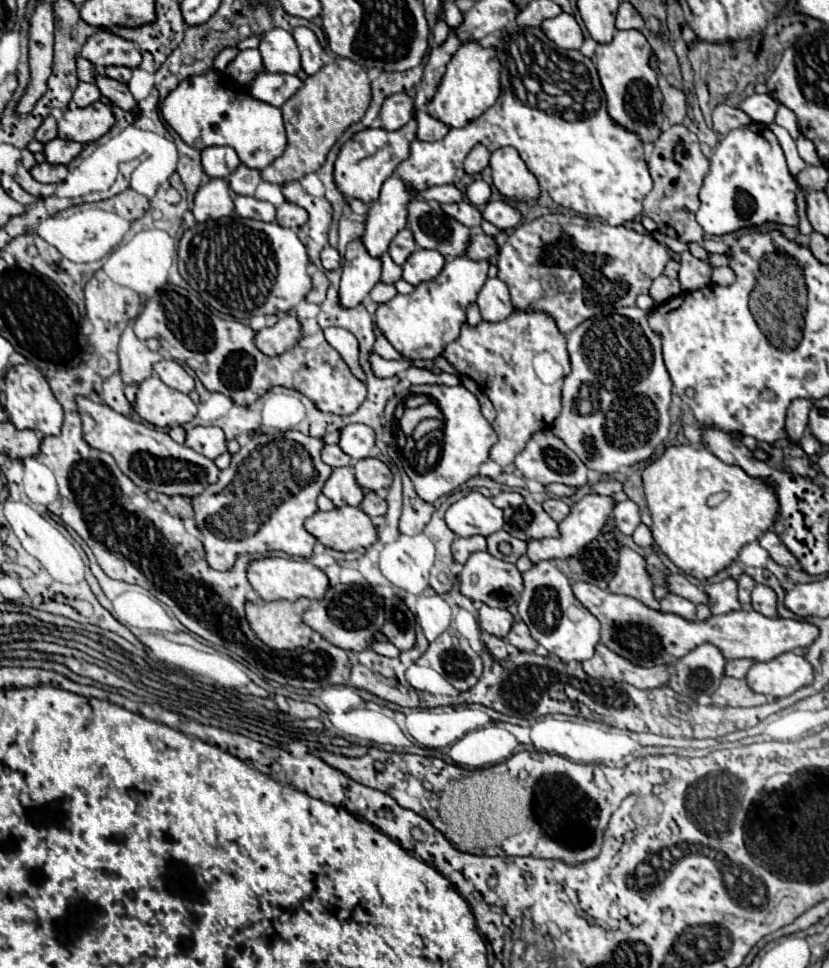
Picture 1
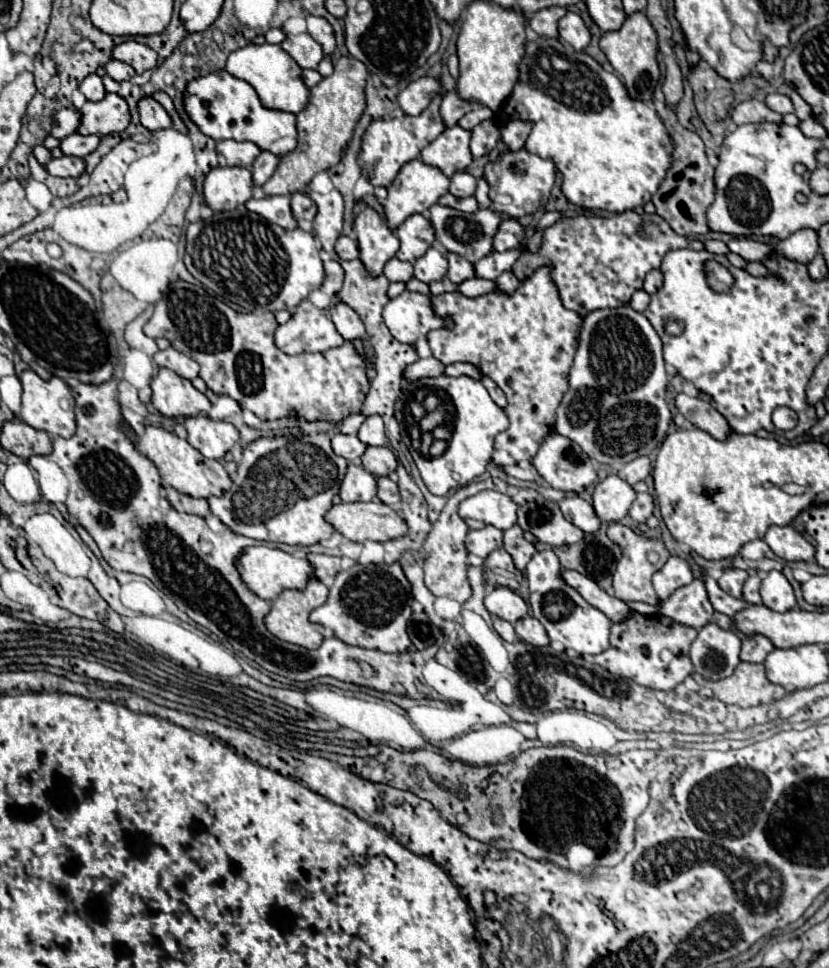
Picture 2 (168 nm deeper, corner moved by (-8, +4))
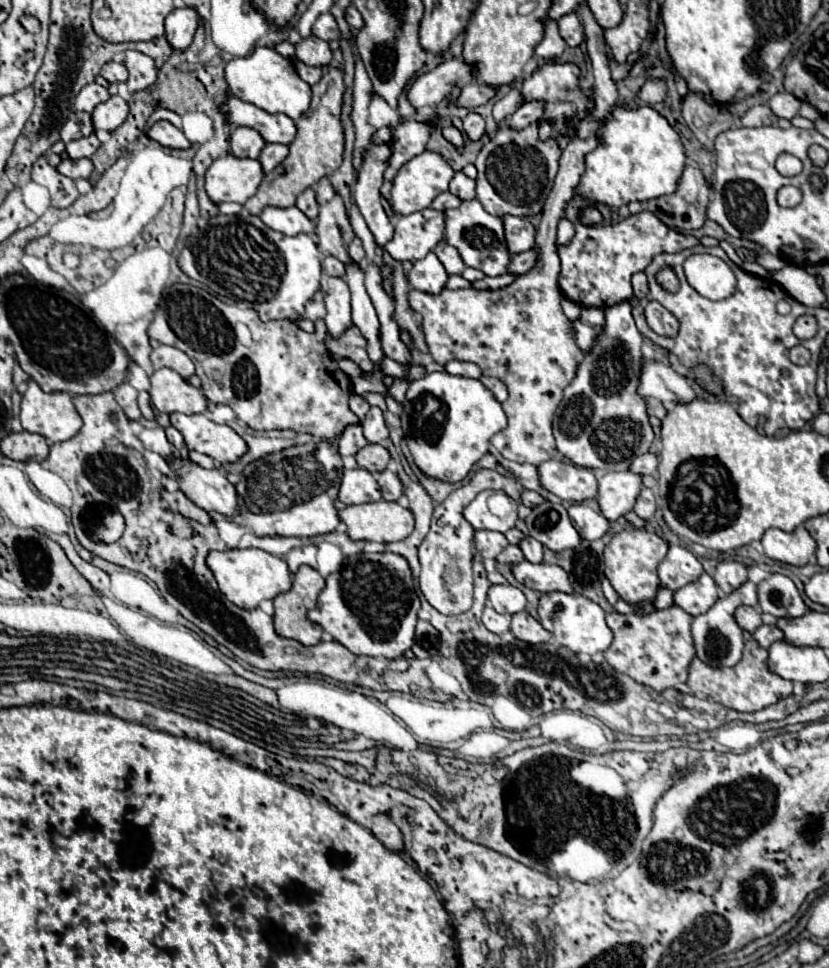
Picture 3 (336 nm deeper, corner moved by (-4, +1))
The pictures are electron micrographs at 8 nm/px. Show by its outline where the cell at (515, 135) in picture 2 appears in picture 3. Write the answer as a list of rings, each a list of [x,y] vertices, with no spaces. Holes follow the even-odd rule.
[[[526,102],[508,118],[508,126],[512,130],[522,130],[532,122],[536,122],[542,116],[542,110],[544,110],[542,102]]]

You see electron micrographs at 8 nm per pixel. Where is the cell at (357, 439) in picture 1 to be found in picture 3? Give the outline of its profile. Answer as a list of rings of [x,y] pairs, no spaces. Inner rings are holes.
[[[370,408],[368,410],[366,418],[362,420],[362,430],[364,430],[364,438],[370,444],[380,444],[380,442],[384,442],[388,438],[388,428],[384,424],[380,408]]]

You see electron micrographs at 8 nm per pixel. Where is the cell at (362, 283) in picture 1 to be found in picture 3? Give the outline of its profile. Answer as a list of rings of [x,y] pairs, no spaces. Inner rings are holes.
[[[380,128],[376,132],[376,142],[372,150],[364,158],[364,166],[358,174],[358,180],[354,184],[354,200],[360,208],[360,214],[364,216],[374,240],[378,246],[384,246],[390,242],[394,228],[380,204],[380,186],[382,186],[382,174],[386,170],[386,160],[390,156],[390,140],[392,130]]]

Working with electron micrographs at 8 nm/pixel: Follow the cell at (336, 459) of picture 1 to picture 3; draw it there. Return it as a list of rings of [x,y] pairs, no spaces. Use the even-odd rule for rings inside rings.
[[[346,426],[346,430],[342,432],[342,438],[338,440],[338,452],[340,456],[354,456],[366,444],[368,442],[362,436],[362,426]]]

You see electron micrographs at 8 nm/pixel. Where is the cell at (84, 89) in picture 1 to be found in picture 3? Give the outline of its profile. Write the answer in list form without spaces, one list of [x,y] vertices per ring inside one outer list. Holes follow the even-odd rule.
[[[92,82],[92,84],[86,84],[86,86],[78,92],[78,96],[76,96],[76,100],[74,100],[74,108],[76,108],[76,110],[82,110],[82,112],[92,112],[100,102],[106,102],[108,98],[110,98],[108,90],[102,88],[100,84]]]

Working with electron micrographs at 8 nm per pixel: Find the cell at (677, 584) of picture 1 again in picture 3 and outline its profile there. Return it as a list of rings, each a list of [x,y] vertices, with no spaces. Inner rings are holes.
[[[738,606],[738,610],[734,610],[734,618],[736,618],[738,626],[748,632],[754,632],[762,624],[758,612],[752,606]]]

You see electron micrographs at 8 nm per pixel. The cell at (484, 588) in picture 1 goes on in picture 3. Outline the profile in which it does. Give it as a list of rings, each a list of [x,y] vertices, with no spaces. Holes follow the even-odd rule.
[[[506,546],[498,556],[496,556],[496,562],[500,564],[512,564],[512,562],[522,562],[524,556],[522,556],[522,550],[518,546]]]

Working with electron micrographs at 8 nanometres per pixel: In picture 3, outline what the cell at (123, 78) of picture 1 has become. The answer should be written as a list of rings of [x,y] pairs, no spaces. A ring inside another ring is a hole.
[[[106,62],[100,70],[100,76],[104,76],[108,82],[126,82],[128,70],[124,64],[118,62]]]

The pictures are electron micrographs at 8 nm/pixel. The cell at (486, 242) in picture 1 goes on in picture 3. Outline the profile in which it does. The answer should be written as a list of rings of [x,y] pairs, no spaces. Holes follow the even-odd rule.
[[[504,216],[504,236],[506,236],[506,244],[510,254],[518,254],[518,252],[526,252],[534,246],[534,226],[524,220],[524,218],[516,218],[516,216]]]

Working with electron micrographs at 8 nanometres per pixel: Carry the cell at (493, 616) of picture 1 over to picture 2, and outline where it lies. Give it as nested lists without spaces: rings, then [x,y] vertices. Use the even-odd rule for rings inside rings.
[[[494,587],[484,597],[484,605],[492,615],[498,615],[510,623],[518,621],[528,613],[528,603],[508,587]]]

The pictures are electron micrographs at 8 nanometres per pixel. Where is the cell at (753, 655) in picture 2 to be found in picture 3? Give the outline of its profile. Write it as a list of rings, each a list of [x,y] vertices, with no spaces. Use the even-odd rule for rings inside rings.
[[[762,624],[760,628],[756,628],[756,632],[752,634],[752,638],[758,642],[758,646],[762,646],[764,650],[768,650],[770,644],[782,640],[784,636],[782,636],[782,632],[780,632],[776,626],[772,626],[772,624]]]

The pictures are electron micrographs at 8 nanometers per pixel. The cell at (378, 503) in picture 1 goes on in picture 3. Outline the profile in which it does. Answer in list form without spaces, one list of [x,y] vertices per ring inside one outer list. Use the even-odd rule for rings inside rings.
[[[384,470],[378,476],[378,484],[380,484],[380,490],[382,490],[382,498],[384,500],[396,502],[402,496],[402,482],[400,482],[400,478],[394,472]]]

